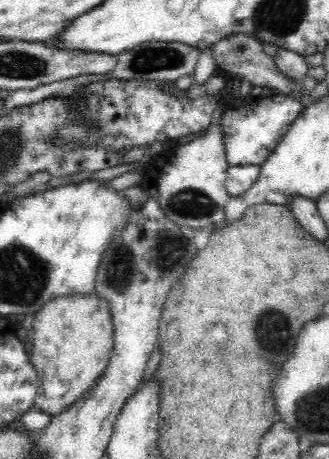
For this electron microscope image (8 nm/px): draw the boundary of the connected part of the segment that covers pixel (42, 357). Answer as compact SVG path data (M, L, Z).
M92 292L48 301L35 314L29 341L29 357L38 376L33 408L52 418L88 393L108 366L113 324L106 299Z

